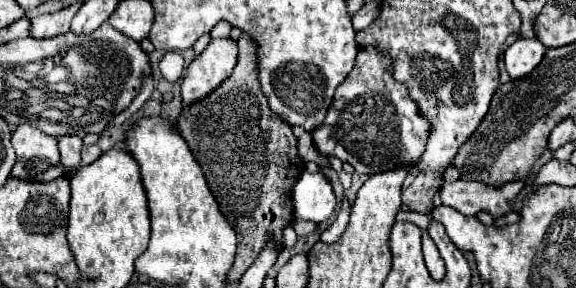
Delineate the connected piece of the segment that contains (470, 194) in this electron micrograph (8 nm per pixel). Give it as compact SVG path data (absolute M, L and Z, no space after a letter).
M444 181L440 187L442 203L460 211L462 215L478 215L480 211L490 213L492 217L504 217L512 211L512 203L518 193L524 189L522 181L512 181L500 189L482 185L482 181Z

